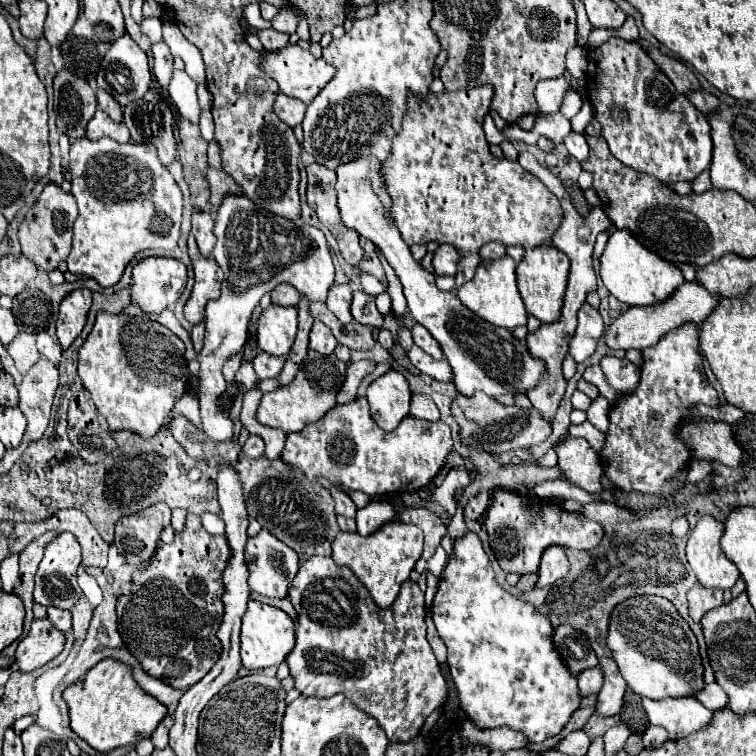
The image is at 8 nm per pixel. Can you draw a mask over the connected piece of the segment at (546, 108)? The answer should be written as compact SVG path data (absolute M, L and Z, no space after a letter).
M559 77L559 79L547 79L537 83L535 87L535 101L539 105L539 113L555 113L561 107L563 95L569 89L569 83Z

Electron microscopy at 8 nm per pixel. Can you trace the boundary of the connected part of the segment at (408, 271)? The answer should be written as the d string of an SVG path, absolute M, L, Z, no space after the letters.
M359 157L357 161L349 161L337 167L335 189L341 219L347 227L371 239L385 253L387 261L403 283L407 309L413 313L415 321L421 323L441 345L445 359L453 369L453 383L457 391L461 395L483 391L489 397L499 399L501 395L525 393L527 389L535 387L545 373L545 363L533 359L525 343L517 341L509 329L489 325L487 321L475 317L475 313L471 313L465 305L461 305L453 293L439 291L435 277L413 259L393 221L387 221L383 215L383 211L389 207L389 195L385 187L381 187L383 181L379 177L379 167L381 161L373 161L373 157Z

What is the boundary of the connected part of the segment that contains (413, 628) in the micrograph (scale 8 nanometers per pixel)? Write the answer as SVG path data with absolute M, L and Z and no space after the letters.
M311 557L307 563L301 565L299 573L295 575L295 579L293 579L291 587L289 587L289 599L291 599L297 615L299 615L299 619L297 619L297 643L295 643L295 649L289 653L289 657L285 661L287 661L289 669L291 669L291 677L295 679L295 689L301 691L301 695L307 695L307 697L329 697L333 693L347 695L361 711L365 711L367 715L377 719L377 723L387 733L387 739L391 743L405 743L409 739L413 739L419 733L419 729L423 727L425 719L437 707L441 707L447 701L447 697L449 697L447 683L445 683L445 679L441 675L441 669L437 669L437 659L435 659L435 655L431 651L431 645L429 645L429 641L425 637L425 631L427 631L427 627L425 627L425 601L423 601L425 595L423 595L423 591L419 589L419 585L415 581L405 581L401 585L401 591L399 591L397 599L393 601L393 605L387 607L387 609L381 609L381 607L377 607L373 603L367 587L353 575L353 571L349 567L335 565L335 561L331 557Z

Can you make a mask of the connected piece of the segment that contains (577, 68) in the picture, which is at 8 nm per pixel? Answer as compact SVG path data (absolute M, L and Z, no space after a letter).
M573 47L567 53L567 71L575 79L583 79L587 71L587 49L585 47Z

